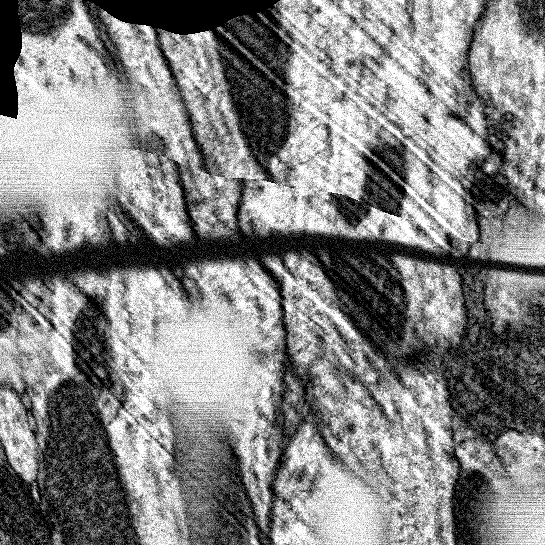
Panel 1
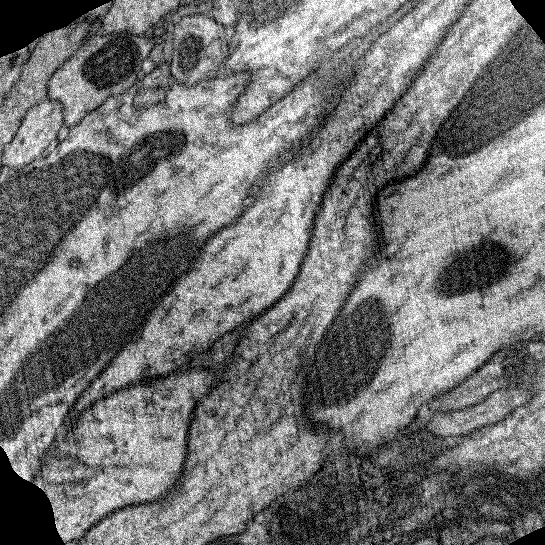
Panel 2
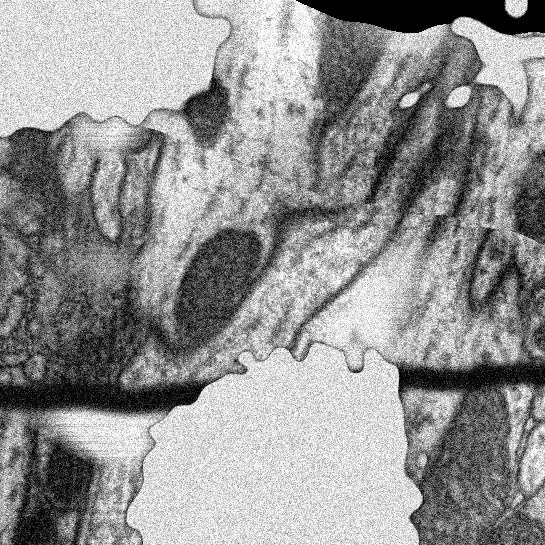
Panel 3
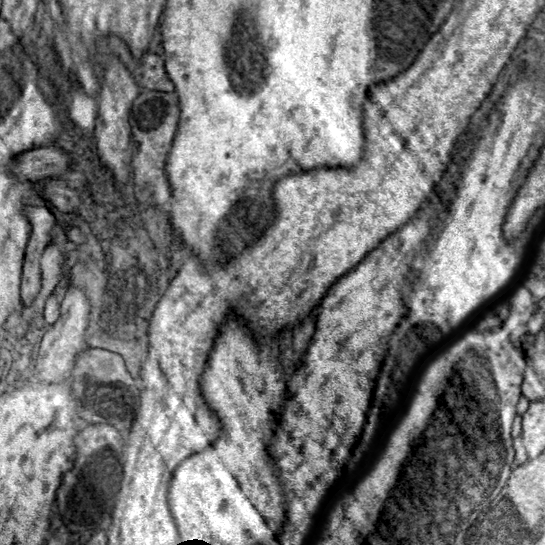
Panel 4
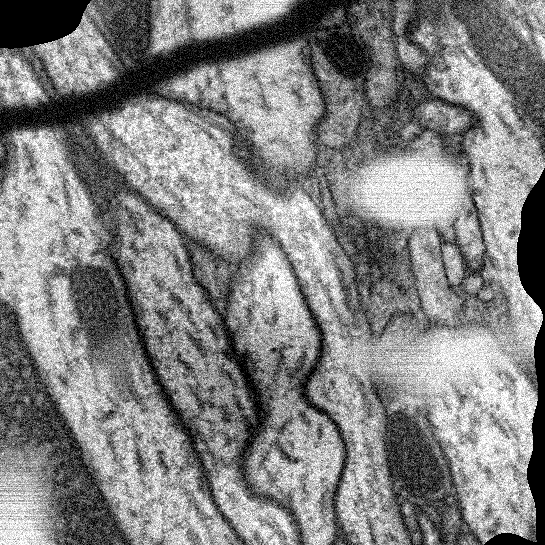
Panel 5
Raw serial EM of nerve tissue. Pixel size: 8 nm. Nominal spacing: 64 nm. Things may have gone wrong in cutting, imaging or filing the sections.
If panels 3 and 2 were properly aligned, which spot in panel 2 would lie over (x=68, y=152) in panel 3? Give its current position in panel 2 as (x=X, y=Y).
(x=530, y=435)

